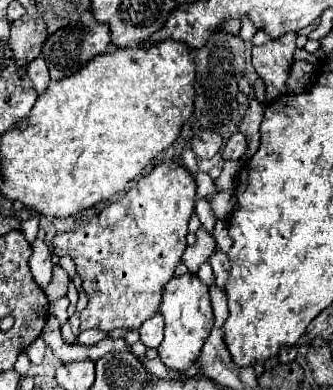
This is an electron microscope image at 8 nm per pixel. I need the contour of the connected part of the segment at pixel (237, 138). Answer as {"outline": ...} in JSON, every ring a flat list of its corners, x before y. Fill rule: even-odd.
{"outline":[[233,133,231,139,227,141,225,145,225,151,223,151,223,159,225,161,239,161,247,151,247,139,243,133]]}

